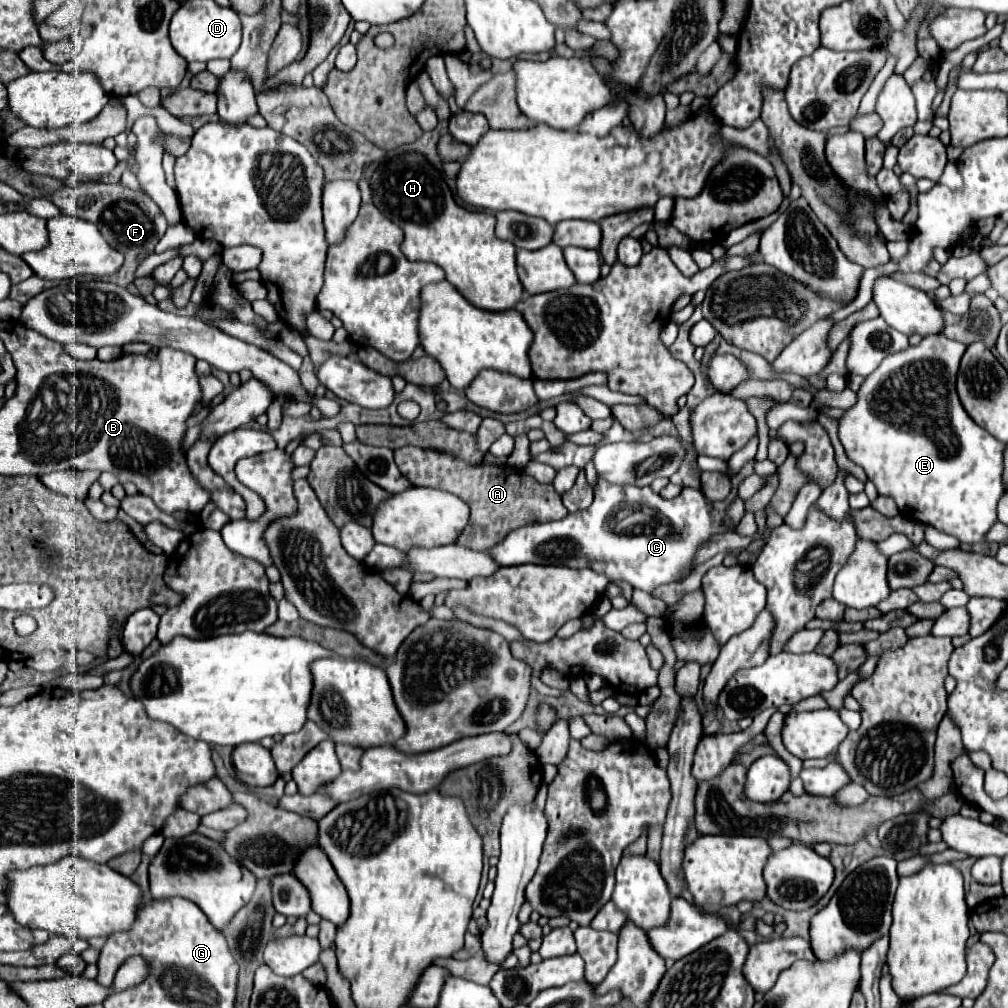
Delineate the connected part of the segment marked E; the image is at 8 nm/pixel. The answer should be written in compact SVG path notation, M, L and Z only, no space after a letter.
M930 334L926 338L922 338L922 342L918 346L910 346L894 356L888 356L880 368L870 374L866 378L866 382L862 384L860 392L858 392L858 402L846 410L846 416L840 418L840 428L838 428L838 436L840 436L840 442L848 454L848 458L862 466L864 472L868 474L868 478L874 480L876 488L878 488L878 494L884 494L884 496L892 496L894 502L898 504L900 508L900 514L910 518L910 520L918 520L922 524L930 524L934 526L936 530L940 532L946 532L954 538L960 540L960 544L976 544L976 542L984 542L986 540L986 534L988 530L996 524L996 504L998 500L1002 498L1004 494L1004 484L1002 484L1002 470L1004 470L1004 464L1002 464L1002 448L1004 444L1000 440L996 440L990 432L986 432L984 428L980 428L978 424L974 424L974 420L970 420L970 416L966 414L966 410L962 408L960 400L958 400L958 394L956 394L956 372L958 372L958 366L960 366L960 358L964 354L966 346L962 342L954 342L954 340L948 340L944 334Z

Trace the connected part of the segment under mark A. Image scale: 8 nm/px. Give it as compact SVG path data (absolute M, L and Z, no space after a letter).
M404 446L394 450L394 458L400 472L414 486L430 486L452 492L470 506L470 514L474 516L474 526L466 526L462 534L456 538L456 544L462 544L470 550L492 548L506 532L510 532L510 528L520 528L532 522L562 520L568 514L560 494L554 490L552 484L538 484L534 478L520 474L510 466L494 466L494 464L468 466L446 454L414 446Z

